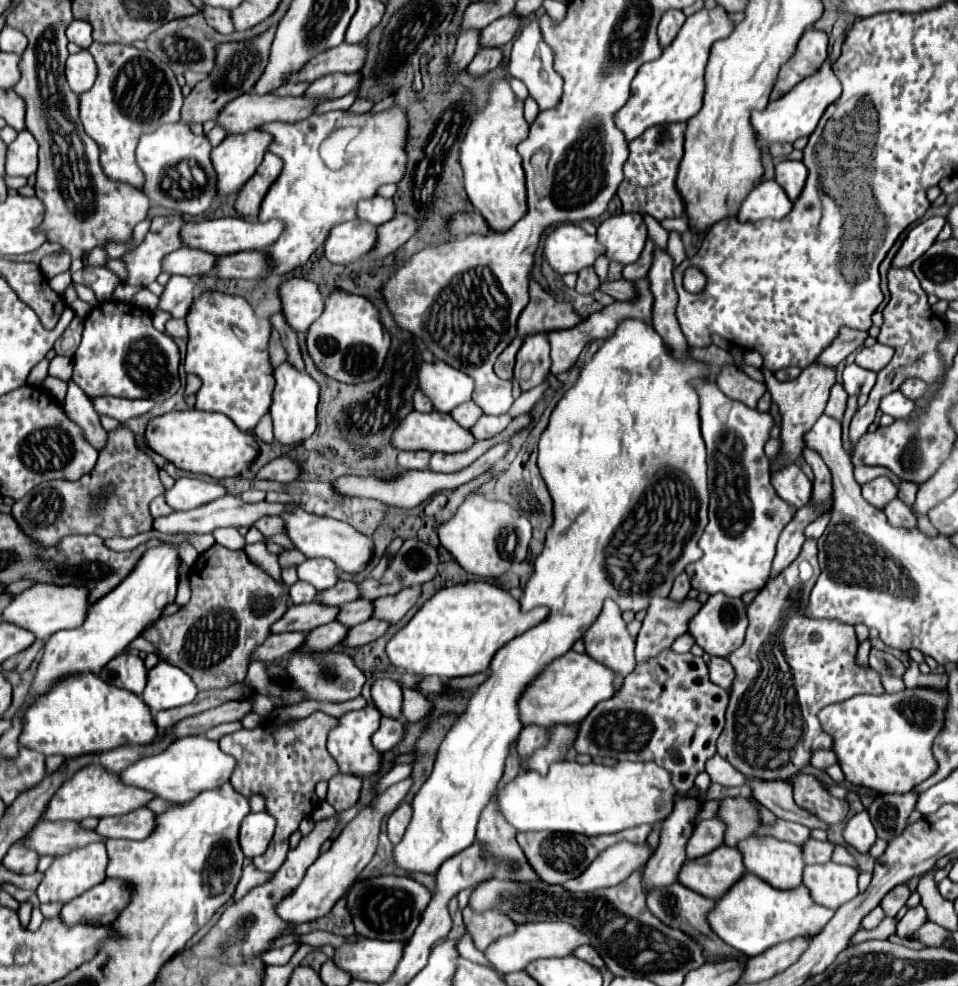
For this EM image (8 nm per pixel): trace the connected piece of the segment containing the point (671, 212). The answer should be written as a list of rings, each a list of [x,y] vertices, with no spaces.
[[[662,124],[650,126],[646,134],[634,138],[630,142],[630,156],[624,164],[624,180],[618,186],[618,196],[622,200],[622,208],[628,212],[650,214],[658,222],[666,218],[684,216],[684,202],[676,192],[676,174],[678,164],[682,160],[682,144],[684,144],[686,124]]]

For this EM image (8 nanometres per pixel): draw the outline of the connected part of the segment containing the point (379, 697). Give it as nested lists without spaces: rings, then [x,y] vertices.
[[[378,678],[378,680],[374,680],[370,694],[372,694],[376,708],[384,716],[400,718],[400,714],[402,714],[402,688],[398,682],[394,682],[390,678]]]

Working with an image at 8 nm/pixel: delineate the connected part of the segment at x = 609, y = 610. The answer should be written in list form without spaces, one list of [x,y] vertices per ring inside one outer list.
[[[606,600],[602,614],[598,616],[598,620],[584,634],[584,644],[586,644],[586,654],[592,660],[600,662],[602,666],[610,668],[616,674],[616,678],[614,678],[614,692],[618,692],[622,688],[624,678],[634,670],[636,658],[634,658],[634,638],[628,634],[626,622],[622,620],[622,612],[614,604],[614,600]]]

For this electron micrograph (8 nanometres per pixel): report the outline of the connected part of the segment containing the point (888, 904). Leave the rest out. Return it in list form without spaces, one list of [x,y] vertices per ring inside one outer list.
[[[902,884],[896,886],[894,890],[890,890],[890,892],[882,898],[882,902],[880,902],[884,914],[890,916],[890,918],[894,918],[894,916],[898,914],[898,910],[906,904],[908,896],[910,896],[910,890],[908,890],[906,886],[902,886]]]

